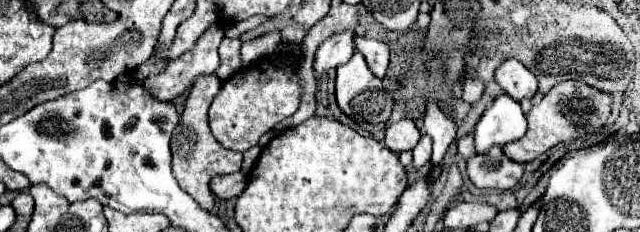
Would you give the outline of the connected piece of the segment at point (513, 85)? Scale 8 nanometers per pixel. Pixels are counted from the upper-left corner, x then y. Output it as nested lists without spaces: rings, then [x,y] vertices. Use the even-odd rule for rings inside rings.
[[[510,58],[496,70],[496,82],[502,86],[502,90],[512,96],[516,102],[524,98],[534,98],[538,90],[536,76],[518,60]]]

